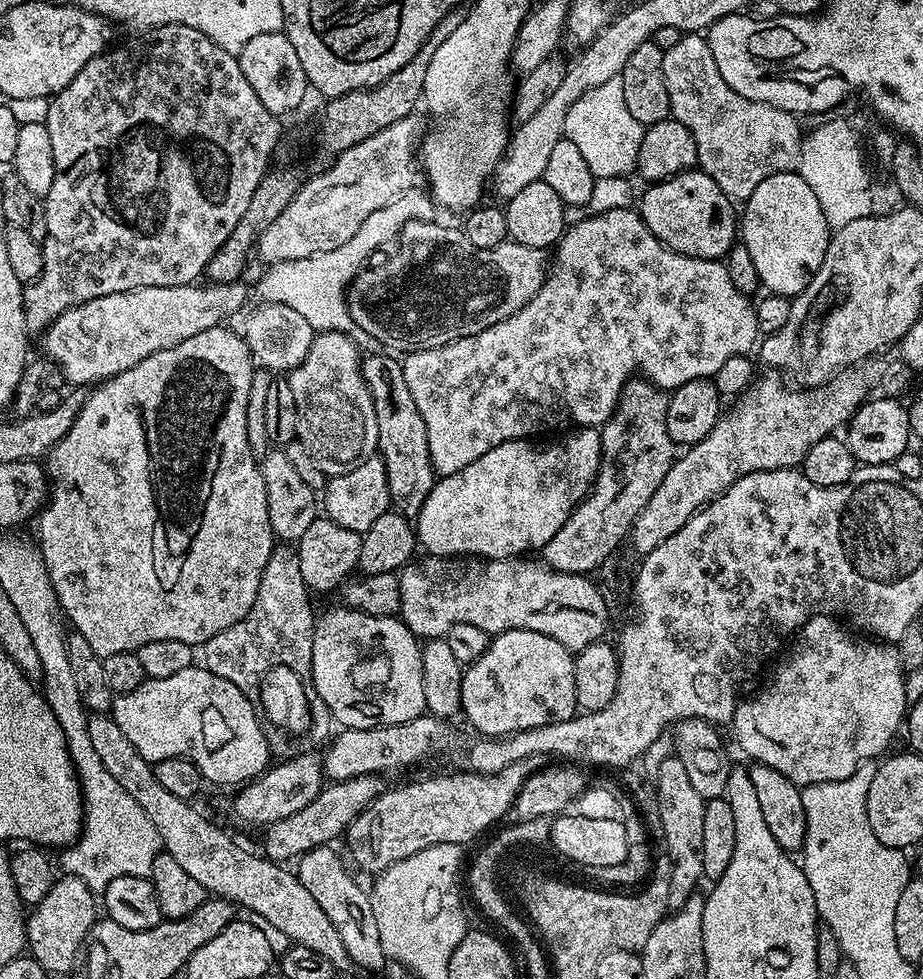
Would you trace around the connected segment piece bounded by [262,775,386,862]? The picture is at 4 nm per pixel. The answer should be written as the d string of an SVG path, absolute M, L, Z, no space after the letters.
M379 775L359 776L321 787L314 802L310 802L310 806L302 806L302 810L298 810L298 814L290 814L290 818L282 818L263 829L263 855L271 861L288 862L286 860L291 856L299 858L311 848L323 848L331 845L332 839L335 836L343 837L354 822L354 818L358 818L358 814L374 803L377 796L385 791L386 784L380 780L383 779Z

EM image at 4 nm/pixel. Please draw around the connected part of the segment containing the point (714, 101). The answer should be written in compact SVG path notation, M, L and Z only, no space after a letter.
M684 34L670 49L664 50L662 74L666 78L666 90L670 98L671 119L682 122L690 130L696 147L696 163L699 171L706 173L733 202L746 202L766 178L779 172L791 172L800 163L802 131L797 113L787 112L778 106L770 106L761 100L751 100L738 94L728 85L726 78L714 62L712 45L700 34Z

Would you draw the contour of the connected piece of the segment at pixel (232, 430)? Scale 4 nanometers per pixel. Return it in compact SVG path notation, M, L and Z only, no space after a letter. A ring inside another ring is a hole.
M217 326L202 330L202 334L194 334L194 338L186 338L186 342L178 346L156 352L150 358L138 362L138 366L101 383L95 389L97 392L87 397L80 416L66 438L62 438L62 442L58 442L58 446L54 446L46 457L52 481L50 495L38 516L38 552L43 559L44 569L48 571L59 611L66 620L68 615L67 623L73 624L71 627L80 632L82 638L86 638L90 650L101 658L110 654L135 652L137 648L146 646L146 642L159 640L177 640L202 646L210 638L214 638L214 634L241 620L258 594L266 562L274 551L274 537L266 510L266 486L257 457L252 455L246 438L246 398L250 398L254 359L244 336L235 336L226 329L227 327ZM176 484L196 488L196 492L176 492Z

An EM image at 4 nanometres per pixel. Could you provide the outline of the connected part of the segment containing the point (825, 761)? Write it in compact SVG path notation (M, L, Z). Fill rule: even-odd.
M812 616L800 629L795 637L796 645L792 648L792 653L780 664L780 669L772 676L772 681L757 694L753 700L741 699L736 705L736 715L730 721L730 728L736 731L736 740L740 743L740 748L748 756L753 756L753 761L770 766L778 770L786 778L790 778L798 786L806 784L817 784L827 780L841 780L854 770L858 770L860 765L875 761L879 752L889 751L888 743L896 736L896 731L901 731L906 720L906 699L904 700L904 676L905 668L902 665L902 652L899 647L888 642L877 642L872 638L860 638L855 640L851 636L853 633L847 627L843 628L841 621L835 616Z

